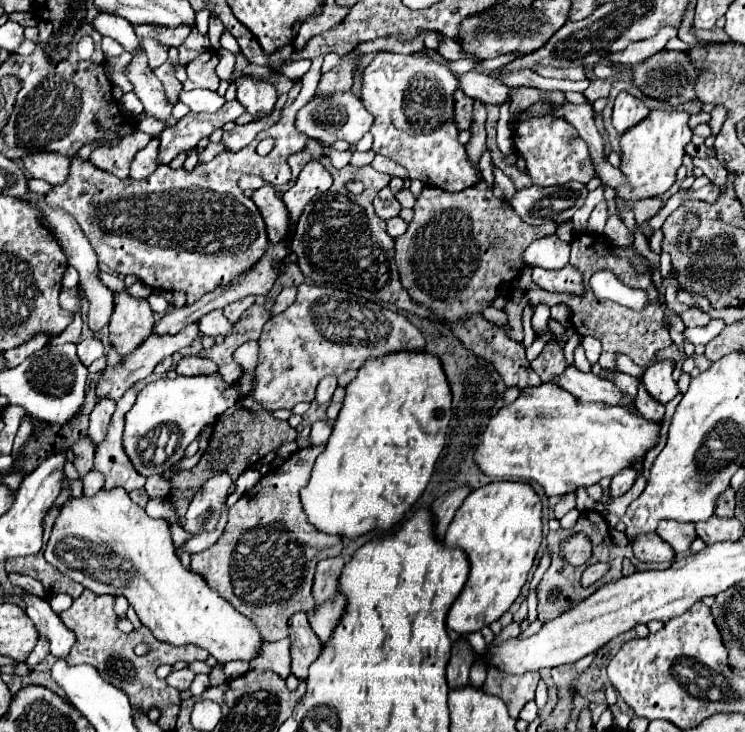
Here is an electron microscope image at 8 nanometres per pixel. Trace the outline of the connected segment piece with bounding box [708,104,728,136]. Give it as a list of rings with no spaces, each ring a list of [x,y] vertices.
[[[720,104],[710,112],[710,124],[708,124],[708,126],[710,126],[710,130],[712,130],[712,136],[716,136],[716,134],[720,132],[726,116],[728,116],[728,110],[726,110],[724,106],[720,106]]]

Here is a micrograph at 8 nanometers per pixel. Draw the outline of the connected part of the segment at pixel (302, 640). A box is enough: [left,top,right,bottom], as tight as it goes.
[290,612,322,680]

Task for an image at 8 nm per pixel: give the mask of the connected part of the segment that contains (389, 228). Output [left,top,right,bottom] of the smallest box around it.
[386,218,406,238]

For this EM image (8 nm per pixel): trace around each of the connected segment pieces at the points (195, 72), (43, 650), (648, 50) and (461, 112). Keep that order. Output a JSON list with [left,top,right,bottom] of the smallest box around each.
[[184,52,220,90],[26,636,50,670],[606,26,678,66],[456,90,474,130]]

